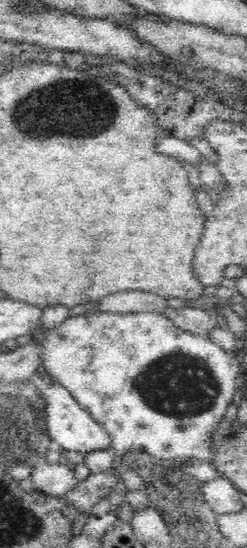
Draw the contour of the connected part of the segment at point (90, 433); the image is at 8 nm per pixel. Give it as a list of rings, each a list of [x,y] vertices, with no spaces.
[[[53,380],[53,384],[50,387],[46,387],[41,391],[48,401],[48,435],[60,444],[60,450],[74,450],[78,453],[86,454],[91,451],[112,448],[112,437],[96,421],[91,412],[81,408],[80,401],[69,392],[69,389]]]

